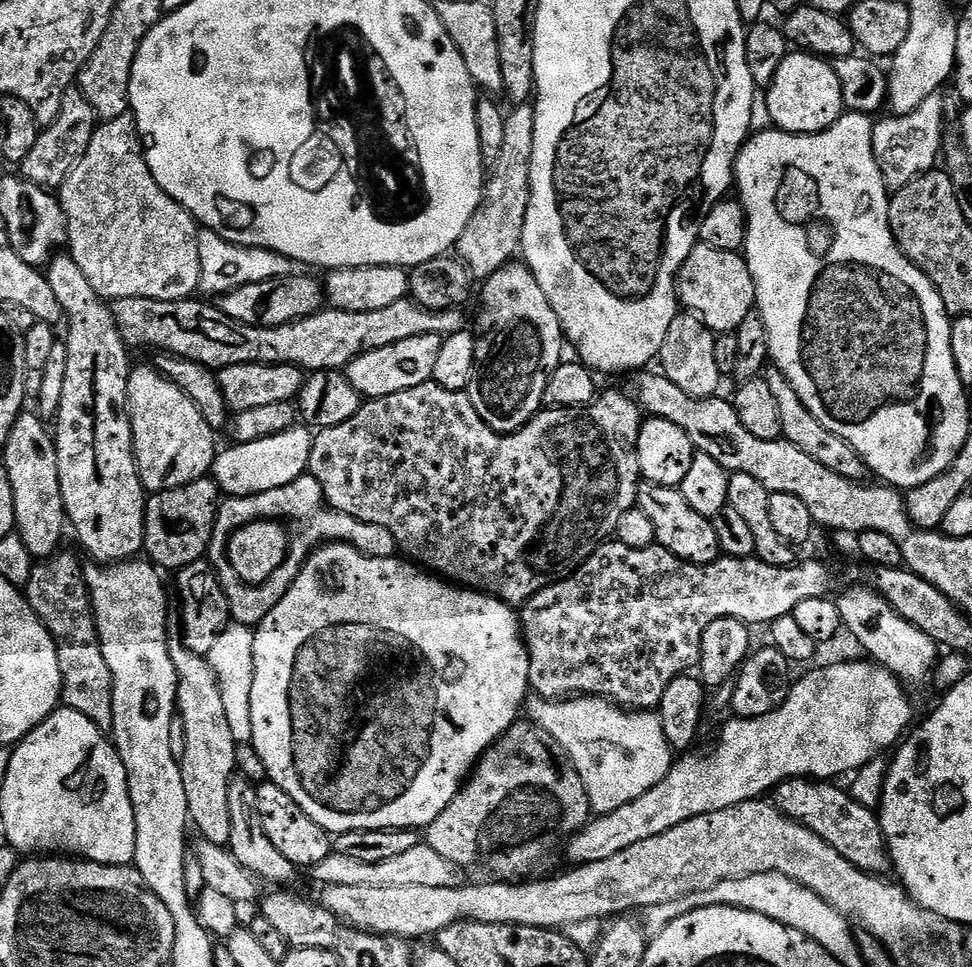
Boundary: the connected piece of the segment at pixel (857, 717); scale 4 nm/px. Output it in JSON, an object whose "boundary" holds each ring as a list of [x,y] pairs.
{"boundary":[[[867,662],[868,664],[828,664],[825,668],[816,668],[813,672],[808,672],[804,677],[797,679],[793,683],[790,694],[786,698],[786,702],[778,710],[774,710],[770,714],[766,714],[762,718],[754,718],[753,720],[741,720],[732,718],[732,721],[725,726],[720,732],[720,741],[713,746],[712,752],[708,752],[705,756],[688,756],[692,754],[684,754],[684,756],[673,763],[672,768],[666,774],[666,778],[662,778],[662,782],[658,782],[658,786],[654,786],[654,790],[650,790],[646,794],[642,794],[642,798],[634,798],[634,802],[626,802],[626,806],[622,806],[618,810],[614,810],[605,816],[597,815],[595,818],[589,819],[581,832],[576,833],[571,837],[566,844],[568,848],[568,864],[579,866],[589,864],[590,862],[602,862],[602,858],[614,858],[614,854],[618,854],[618,850],[626,850],[626,846],[634,846],[634,842],[646,842],[646,838],[654,838],[658,834],[666,834],[666,830],[674,830],[674,826],[682,826],[682,822],[686,822],[695,816],[702,814],[710,814],[718,810],[726,810],[730,806],[738,806],[747,800],[759,800],[765,794],[771,793],[775,788],[783,782],[783,780],[794,780],[797,778],[811,778],[821,782],[832,782],[837,778],[835,776],[847,777],[862,766],[866,766],[866,762],[877,759],[884,751],[895,749],[897,745],[903,741],[906,733],[913,727],[914,719],[912,720],[912,704],[908,701],[908,696],[905,685],[893,674],[889,668],[882,668],[875,662]]]}

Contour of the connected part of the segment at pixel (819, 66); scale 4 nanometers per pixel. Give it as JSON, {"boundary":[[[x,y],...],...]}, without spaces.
{"boundary":[[[796,50],[782,62],[770,89],[772,122],[779,131],[790,132],[794,136],[812,136],[815,132],[825,132],[838,118],[844,115],[842,86],[836,77],[835,67],[824,58],[814,58],[812,53]]]}

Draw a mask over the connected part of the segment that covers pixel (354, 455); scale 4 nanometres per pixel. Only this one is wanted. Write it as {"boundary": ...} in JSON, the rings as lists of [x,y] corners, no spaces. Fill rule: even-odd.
{"boundary":[[[429,382],[405,392],[368,400],[361,403],[358,414],[354,414],[350,422],[319,429],[314,436],[307,471],[322,486],[327,507],[333,508],[335,512],[350,514],[350,518],[358,518],[362,522],[374,522],[374,526],[386,526],[386,530],[394,534],[397,549],[401,553],[405,552],[403,555],[409,561],[417,565],[425,564],[420,566],[445,581],[455,582],[469,590],[479,590],[506,604],[520,606],[543,588],[549,588],[551,584],[557,584],[572,572],[577,572],[602,544],[609,543],[615,537],[618,522],[622,522],[622,514],[637,507],[636,491],[640,488],[642,477],[636,447],[641,423],[642,409],[631,395],[601,391],[587,408],[545,407],[520,431],[501,434],[480,417],[478,410],[474,410],[468,392],[446,390]]]}

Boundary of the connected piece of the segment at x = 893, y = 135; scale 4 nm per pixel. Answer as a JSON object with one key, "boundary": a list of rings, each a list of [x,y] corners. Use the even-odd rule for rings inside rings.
{"boundary":[[[941,93],[928,95],[922,102],[921,106],[910,114],[900,116],[886,116],[886,119],[880,119],[872,128],[872,145],[874,146],[875,160],[878,162],[879,169],[883,172],[883,178],[887,182],[889,191],[896,191],[906,186],[914,177],[920,176],[924,172],[931,171],[941,157],[943,141],[946,137],[944,130],[944,110],[946,108]]]}

